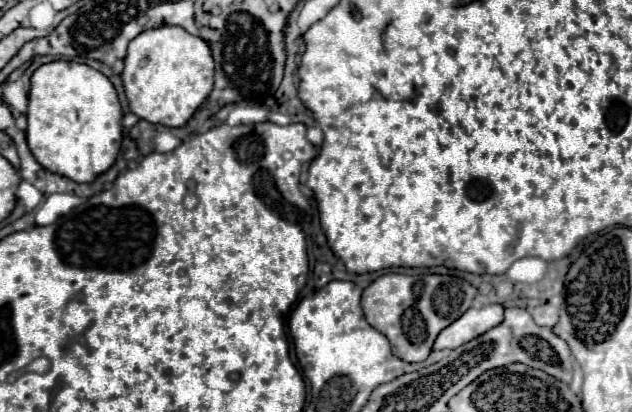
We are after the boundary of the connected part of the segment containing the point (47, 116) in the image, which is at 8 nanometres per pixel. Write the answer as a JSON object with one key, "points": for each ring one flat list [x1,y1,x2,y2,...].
{"points":[[57,60,31,76,27,142,37,162,75,182,93,182,117,160,123,142,123,112,117,90,99,70,87,64]]}

